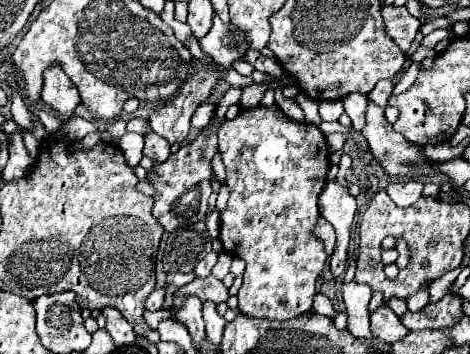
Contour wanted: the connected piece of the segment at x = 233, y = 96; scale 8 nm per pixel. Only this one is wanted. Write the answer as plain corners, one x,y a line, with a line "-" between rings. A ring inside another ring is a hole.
231,87
231,89
225,93
225,97
219,101
217,113
225,115
225,111
227,111
231,105
235,105
235,103
239,101
239,97
241,97
241,89
239,89
239,87

